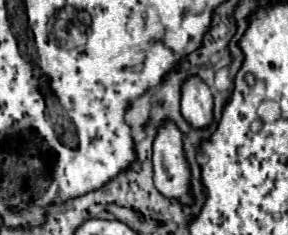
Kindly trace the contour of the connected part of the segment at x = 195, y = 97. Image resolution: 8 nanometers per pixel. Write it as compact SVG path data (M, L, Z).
M190 77L182 87L182 117L192 129L206 129L212 123L212 93L200 77Z

